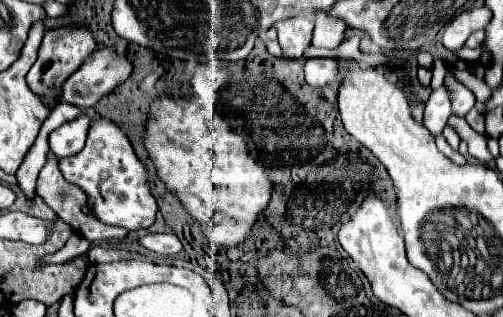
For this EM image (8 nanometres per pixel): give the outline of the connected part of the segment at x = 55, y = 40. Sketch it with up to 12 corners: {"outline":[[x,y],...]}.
{"outline":[[88,27],[44,33],[26,75],[38,95],[60,85],[96,49]]}

